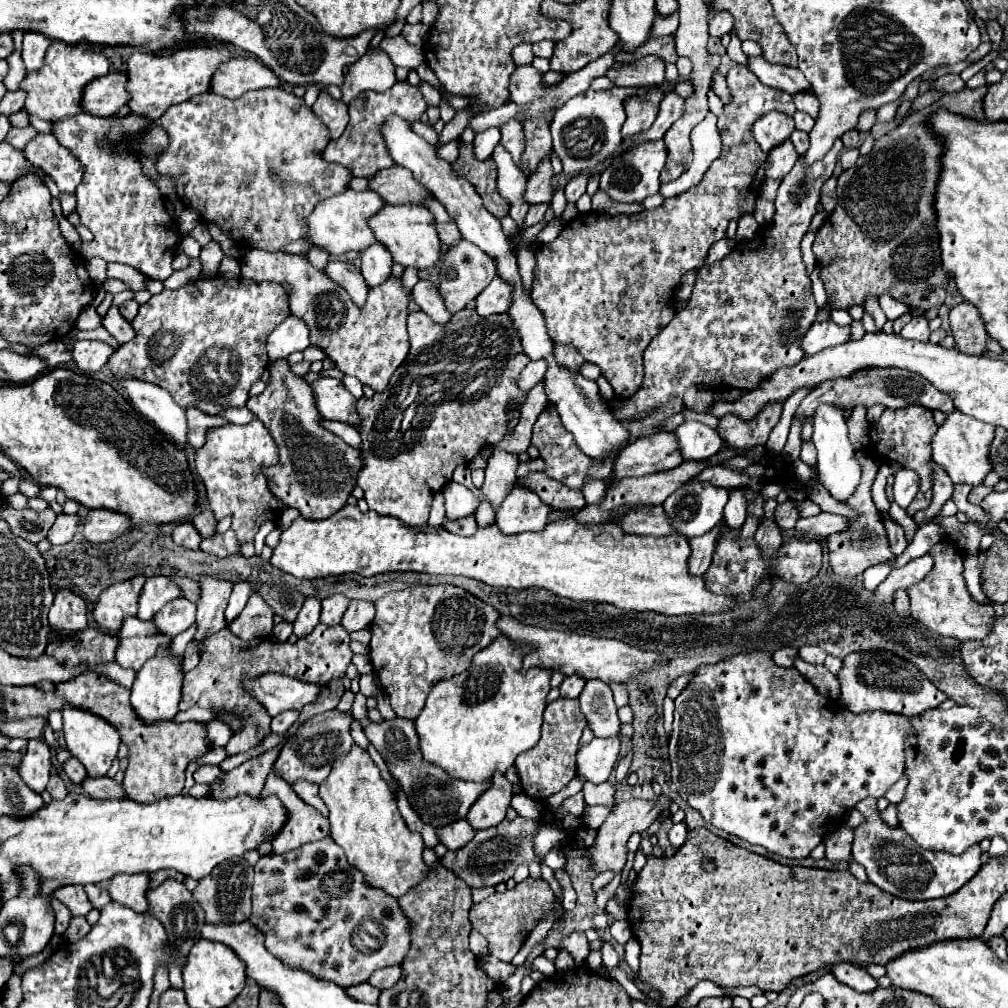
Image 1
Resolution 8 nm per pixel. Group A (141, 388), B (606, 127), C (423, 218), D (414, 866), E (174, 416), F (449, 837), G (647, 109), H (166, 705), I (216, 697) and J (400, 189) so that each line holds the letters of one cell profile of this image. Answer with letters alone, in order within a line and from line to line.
A E
B
C
D
F
G
H
I
J

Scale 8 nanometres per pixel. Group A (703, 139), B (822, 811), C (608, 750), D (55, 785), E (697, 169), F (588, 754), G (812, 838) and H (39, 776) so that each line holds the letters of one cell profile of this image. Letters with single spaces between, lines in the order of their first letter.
A E
B G
C F
D
H

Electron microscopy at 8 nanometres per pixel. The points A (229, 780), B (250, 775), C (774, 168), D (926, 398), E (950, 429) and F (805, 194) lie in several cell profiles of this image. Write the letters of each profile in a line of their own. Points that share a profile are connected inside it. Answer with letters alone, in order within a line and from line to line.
A B
C
D
E
F

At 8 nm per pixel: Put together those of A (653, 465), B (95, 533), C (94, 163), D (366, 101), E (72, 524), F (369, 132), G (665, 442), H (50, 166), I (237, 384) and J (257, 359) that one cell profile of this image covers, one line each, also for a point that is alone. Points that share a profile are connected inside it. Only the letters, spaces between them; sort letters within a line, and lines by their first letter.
A G
B
C
D F
E
H
I J

